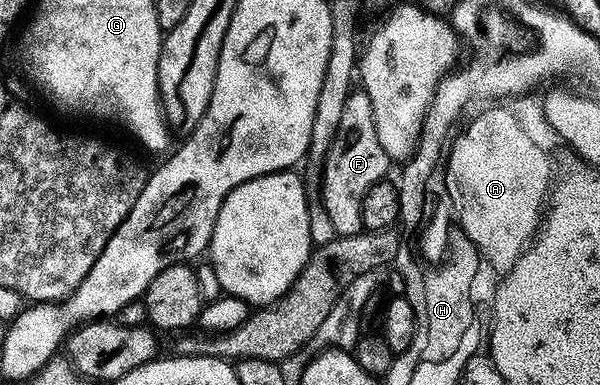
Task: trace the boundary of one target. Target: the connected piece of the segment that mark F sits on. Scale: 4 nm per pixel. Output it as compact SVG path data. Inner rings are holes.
M362 89L352 90L345 101L336 135L332 139L332 144L329 145L327 155L321 162L323 184L319 187L320 196L318 195L318 198L321 200L325 212L329 213L337 236L357 235L363 231L361 201L365 198L366 191L373 185L377 185L377 181L388 178L387 166L389 166L387 154L385 149L381 149L381 141L377 141L377 125L373 125L373 105L369 105L369 97Z

